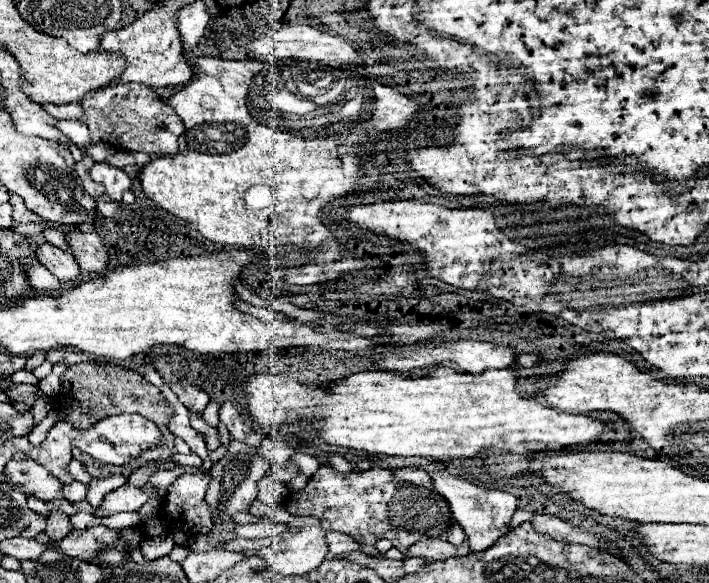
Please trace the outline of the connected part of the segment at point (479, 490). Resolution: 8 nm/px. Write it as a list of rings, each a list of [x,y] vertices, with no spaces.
[[[428,472],[432,478],[434,488],[448,500],[454,518],[462,526],[466,534],[466,542],[470,544],[470,552],[484,552],[490,548],[498,538],[502,538],[508,532],[508,524],[516,512],[516,496],[508,490],[488,490],[478,484],[472,484],[470,480],[450,474],[450,472]]]

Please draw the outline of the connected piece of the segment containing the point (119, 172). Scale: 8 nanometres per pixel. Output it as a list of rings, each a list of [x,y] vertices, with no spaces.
[[[94,164],[90,170],[90,176],[92,176],[92,180],[102,182],[106,188],[106,194],[116,202],[120,202],[122,192],[128,190],[132,184],[132,180],[128,178],[128,174],[122,168],[116,168],[110,164]]]

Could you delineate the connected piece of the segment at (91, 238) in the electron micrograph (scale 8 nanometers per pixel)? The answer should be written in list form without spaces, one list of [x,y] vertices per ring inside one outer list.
[[[76,228],[70,234],[66,234],[66,238],[70,238],[70,246],[74,248],[74,258],[84,272],[94,272],[94,274],[106,272],[110,252],[104,240],[96,232],[86,232]]]

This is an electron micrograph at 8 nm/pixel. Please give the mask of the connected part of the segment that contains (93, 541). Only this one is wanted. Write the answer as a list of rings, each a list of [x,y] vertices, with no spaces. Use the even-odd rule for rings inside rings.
[[[94,526],[88,530],[72,530],[64,540],[56,544],[66,556],[80,558],[86,562],[90,562],[92,556],[96,556],[96,552],[104,550],[106,546],[126,548],[126,544],[120,540],[118,530],[110,530],[106,526]]]

